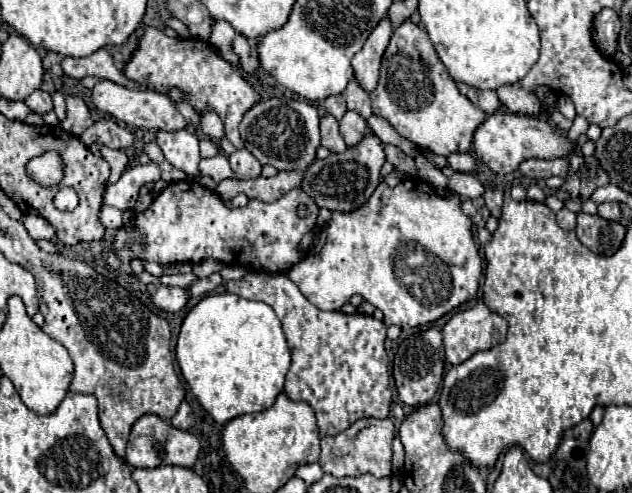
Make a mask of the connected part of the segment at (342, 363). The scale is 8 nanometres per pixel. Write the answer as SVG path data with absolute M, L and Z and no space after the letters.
M249 272L241 280L229 280L227 292L247 300L261 300L277 312L291 350L291 368L285 378L285 394L293 402L307 402L315 410L319 436L347 430L359 418L387 418L391 390L387 352L383 348L385 324L373 316L323 312L313 306L285 274Z

